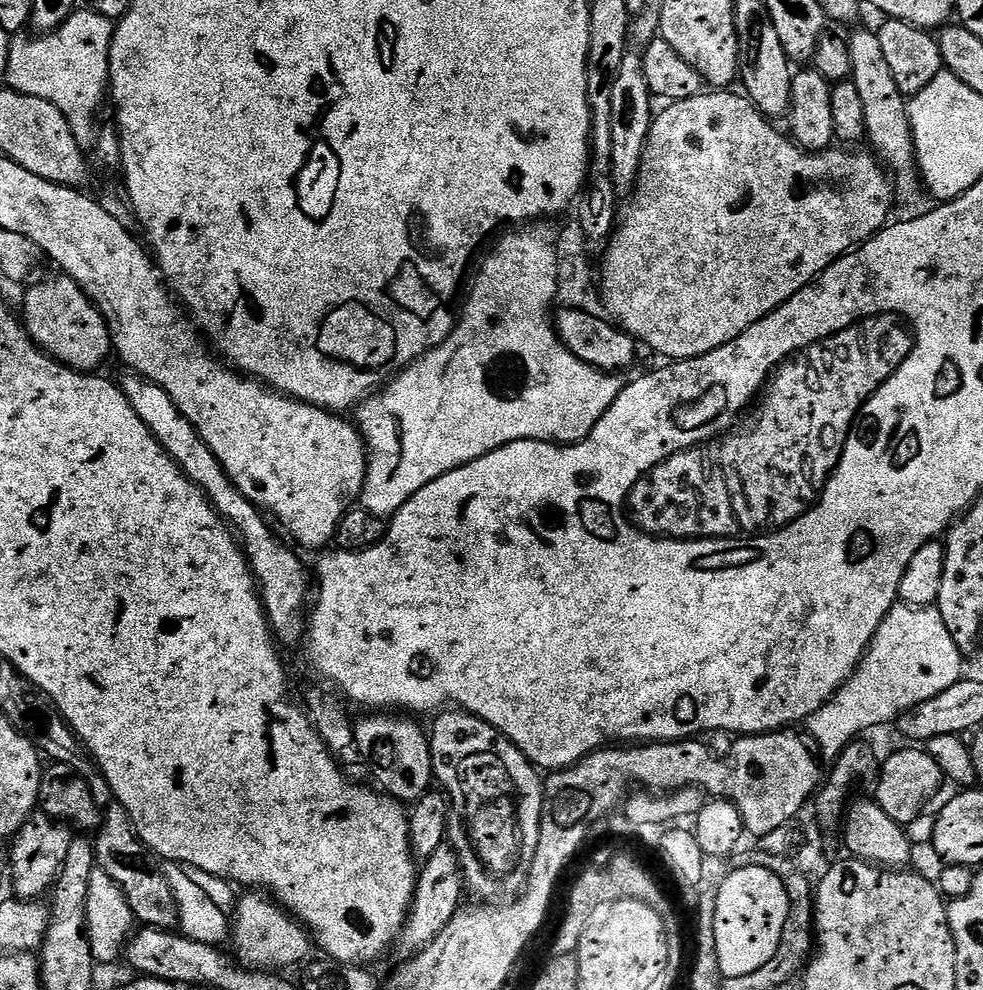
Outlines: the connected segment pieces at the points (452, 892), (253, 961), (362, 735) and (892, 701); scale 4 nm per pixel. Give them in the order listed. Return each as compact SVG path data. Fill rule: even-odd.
M445 846L434 850L434 854L427 857L419 869L416 894L412 899L408 921L404 923L400 937L394 945L397 961L413 960L418 953L426 950L460 911L462 907L460 899L463 896L466 896L466 876L461 869L456 849Z
M244 895L239 897L235 905L236 916L234 914L234 923L231 925L230 944L236 947L235 959L252 970L284 970L280 968L288 968L291 964L303 965L309 959L307 956L314 952L313 941L304 925L267 895Z
M372 714L369 716L372 716L369 718L369 720L364 720L361 722L361 724L357 723L355 725L355 747L357 749L368 748L368 758L366 757L366 760L367 763L370 765L371 779L376 779L377 782L375 781L375 783L379 785L379 787L383 789L383 791L387 793L387 795L391 796L394 800L398 800L401 802L415 802L417 800L420 800L426 795L426 793L429 792L429 790L433 787L434 784L434 777L432 774L432 746L430 743L429 733L425 731L425 729L423 732L423 730L415 724L415 722L417 723L415 719L409 718L407 715L404 714Z
M897 602L886 614L882 626L878 626L856 673L828 703L808 717L807 735L814 744L816 739L817 749L843 750L860 736L859 732L868 732L891 720L893 723L914 706L950 690L961 679L962 653L954 646L954 638L950 638L939 610L934 606L913 608Z

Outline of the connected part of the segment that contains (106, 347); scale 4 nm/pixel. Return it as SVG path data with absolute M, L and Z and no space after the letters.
M55 274L48 276L45 280L40 280L37 284L29 283L24 289L24 316L22 323L28 330L28 336L34 343L42 349L47 356L57 360L59 364L64 364L76 372L86 372L89 374L100 370L104 364L104 359L113 355L112 335L108 333L108 323L104 320L100 309L92 303L92 298L78 286L69 276Z

